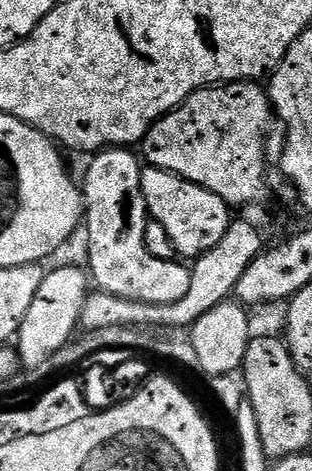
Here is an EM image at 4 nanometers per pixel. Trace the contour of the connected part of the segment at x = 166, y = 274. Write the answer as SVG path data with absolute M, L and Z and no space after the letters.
M125 147L102 149L88 162L83 184L83 226L90 235L87 272L92 284L100 292L117 295L119 299L133 299L135 303L151 305L179 303L179 299L183 299L183 295L187 295L187 290L191 287L190 266L177 259L171 261L155 259L155 255L151 255L151 251L147 251L145 242L147 210L141 191L143 165L138 154L134 153Z

